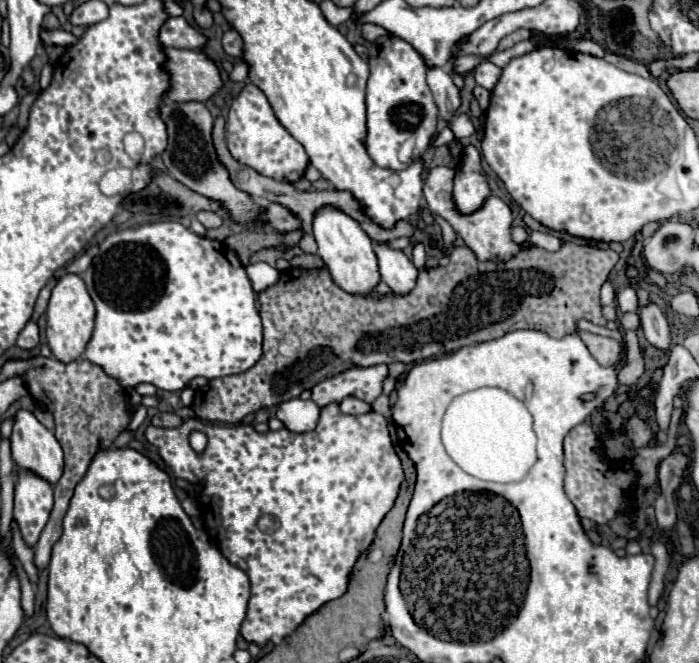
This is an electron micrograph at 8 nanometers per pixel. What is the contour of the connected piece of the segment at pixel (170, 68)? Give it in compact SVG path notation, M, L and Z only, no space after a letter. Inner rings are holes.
M164 48L164 54L168 56L164 72L170 76L170 90L164 94L164 98L176 102L206 102L216 90L220 90L222 80L218 68L202 52Z

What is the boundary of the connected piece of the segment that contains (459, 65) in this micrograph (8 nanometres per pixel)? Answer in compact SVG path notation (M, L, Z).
M456 56L454 58L454 72L458 74L468 74L474 66L478 66L484 58L478 58L478 56Z

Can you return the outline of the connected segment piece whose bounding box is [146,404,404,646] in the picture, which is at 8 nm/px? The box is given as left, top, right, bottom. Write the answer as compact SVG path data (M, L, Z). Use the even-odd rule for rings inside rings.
M338 404L322 408L316 430L306 434L294 434L286 428L258 434L252 426L224 426L190 418L180 428L150 426L146 438L150 444L158 446L162 460L176 478L204 484L204 490L196 500L206 512L214 510L208 512L208 522L212 522L214 516L216 526L212 526L212 534L220 552L230 564L236 564L250 576L250 600L240 632L246 642L256 642L258 646L264 646L272 636L290 636L306 616L346 592L354 562L372 544L374 532L386 512L394 506L404 480L400 458L396 456L388 434L386 418L378 412L348 416L338 410ZM194 430L208 436L204 454L196 454L188 442Z

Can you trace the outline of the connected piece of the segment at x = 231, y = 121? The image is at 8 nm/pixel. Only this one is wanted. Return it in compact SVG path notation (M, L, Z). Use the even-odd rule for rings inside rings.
M246 84L240 94L234 98L228 114L228 150L230 154L244 166L254 168L258 174L280 180L280 182L298 182L304 176L308 166L308 156L298 140L290 136L290 132L278 122L272 112L272 106L264 92L254 86Z

